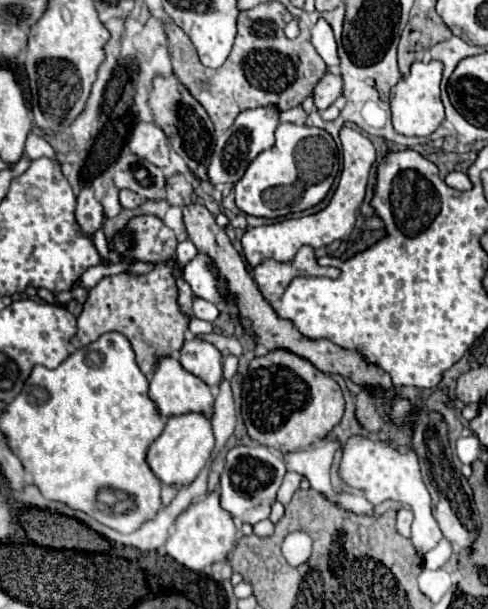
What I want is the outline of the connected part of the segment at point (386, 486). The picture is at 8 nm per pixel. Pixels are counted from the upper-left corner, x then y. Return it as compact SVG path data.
M350 438L344 448L344 458L340 464L340 476L350 486L356 486L366 492L368 500L372 496L380 496L382 500L398 500L404 504L410 504L414 512L414 524L412 524L412 546L416 552L426 554L430 548L434 548L442 538L442 530L438 528L436 520L432 518L432 504L430 494L420 478L420 466L416 460L416 454L412 450L398 452L388 444L370 440L370 438Z

